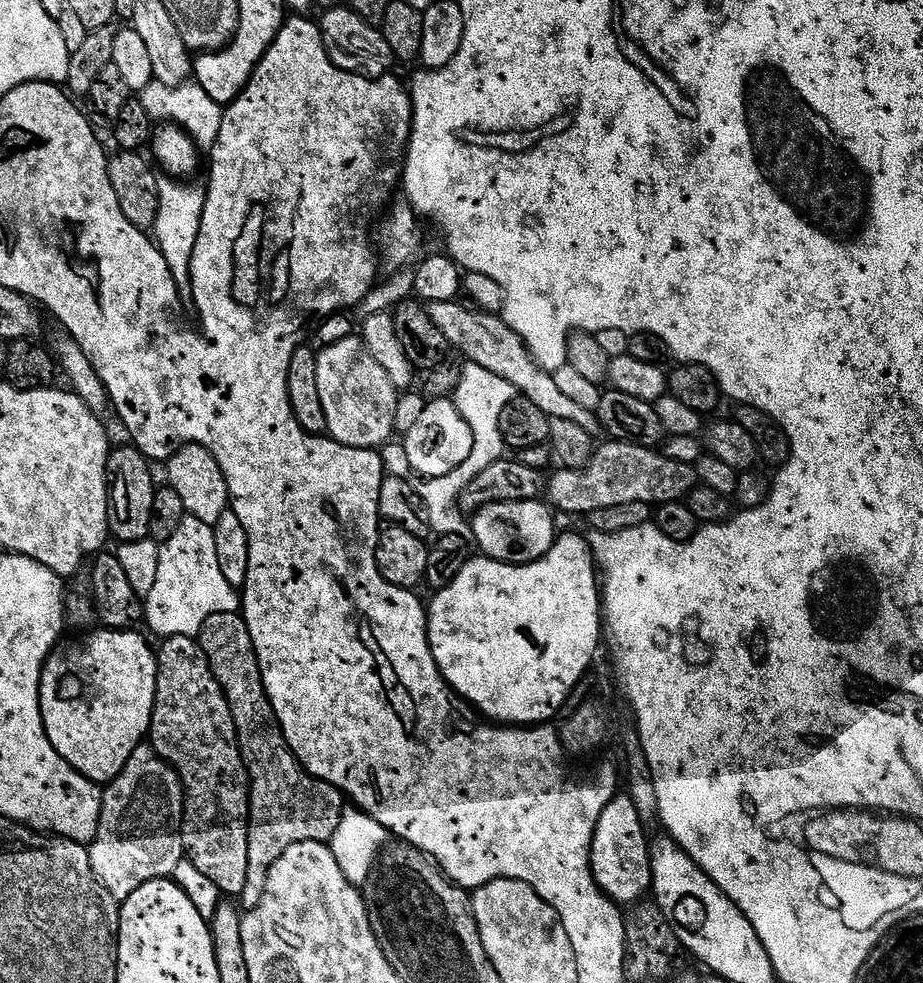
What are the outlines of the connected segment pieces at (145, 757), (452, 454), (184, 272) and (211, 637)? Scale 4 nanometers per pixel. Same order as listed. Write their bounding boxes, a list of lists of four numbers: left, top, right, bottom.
[[87,743,185,902],[402,397,476,478],[151,178,205,294],[198,612,346,870]]

